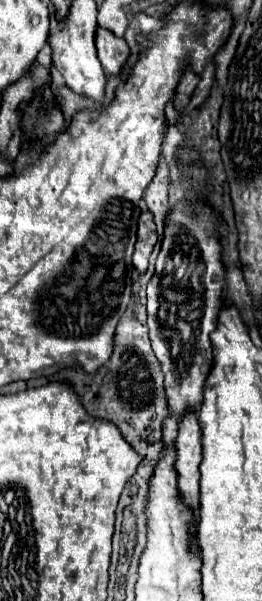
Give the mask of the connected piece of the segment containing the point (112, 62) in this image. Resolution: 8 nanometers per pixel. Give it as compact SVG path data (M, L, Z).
M97 28L95 46L97 46L97 56L99 56L103 70L109 74L119 74L121 66L125 64L125 60L129 56L129 48L127 48L125 40L105 28Z

